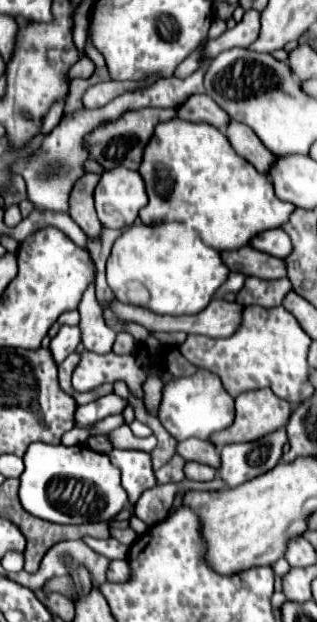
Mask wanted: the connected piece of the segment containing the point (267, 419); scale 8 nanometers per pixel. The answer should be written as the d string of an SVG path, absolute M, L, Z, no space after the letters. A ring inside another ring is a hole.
M256 389L256 391L240 393L236 397L236 419L234 419L234 423L228 429L212 435L212 443L216 447L224 447L228 443L244 443L244 441L262 439L264 435L270 435L272 431L276 431L280 427L286 427L286 423L290 419L290 413L292 413L290 403L276 397L272 393L272 389Z

